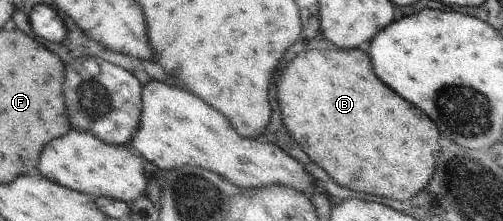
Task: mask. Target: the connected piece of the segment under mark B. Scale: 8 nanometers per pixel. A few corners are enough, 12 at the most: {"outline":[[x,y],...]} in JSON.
{"outline":[[360,48],[301,53],[283,123],[341,187],[405,202],[437,125]]}

